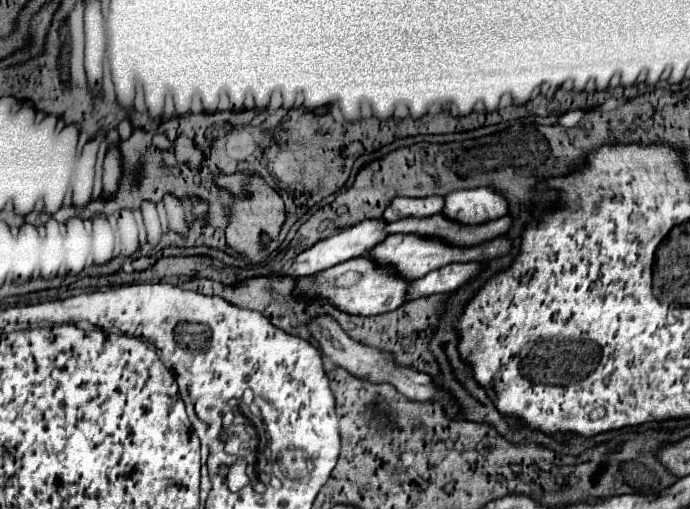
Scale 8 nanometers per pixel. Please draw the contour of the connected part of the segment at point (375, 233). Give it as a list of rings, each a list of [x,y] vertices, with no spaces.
[[[364,220],[364,222],[360,222],[360,224],[352,226],[352,228],[346,228],[346,230],[342,230],[342,232],[336,232],[336,234],[332,234],[330,238],[324,238],[324,240],[316,242],[312,248],[306,248],[304,252],[300,252],[300,254],[294,258],[294,262],[290,264],[290,268],[282,272],[282,276],[294,276],[294,278],[312,276],[312,274],[316,274],[316,272],[322,272],[322,270],[326,270],[326,268],[332,268],[332,266],[336,266],[336,264],[340,264],[340,262],[350,260],[350,258],[358,258],[358,256],[362,256],[364,252],[368,252],[374,244],[382,242],[382,238],[388,236],[388,234],[384,232],[384,228],[386,228],[386,222],[384,222],[384,220]]]

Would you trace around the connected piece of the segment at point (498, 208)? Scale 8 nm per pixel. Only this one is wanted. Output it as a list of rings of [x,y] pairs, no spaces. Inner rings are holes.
[[[474,188],[462,192],[450,192],[444,198],[442,214],[458,224],[484,224],[506,216],[508,204],[492,188]]]

